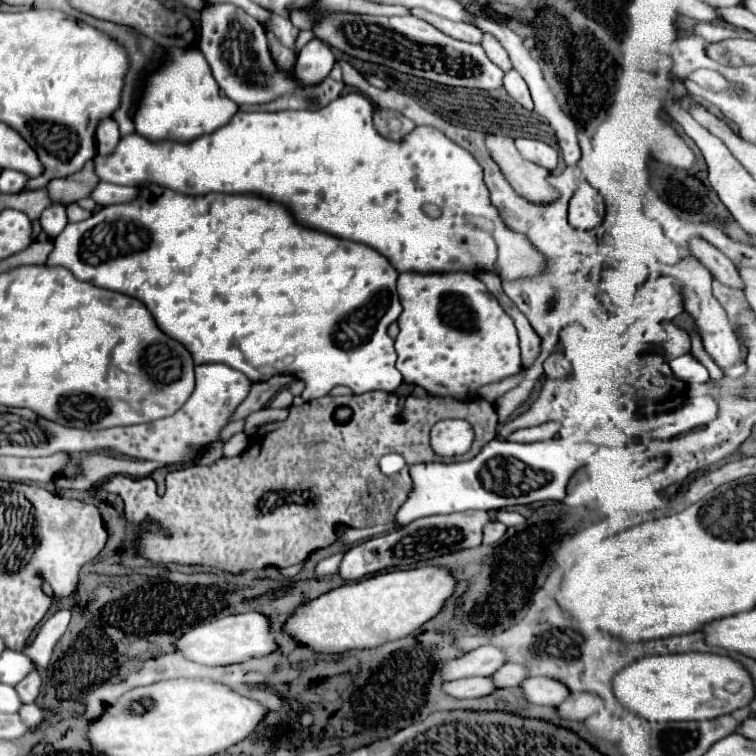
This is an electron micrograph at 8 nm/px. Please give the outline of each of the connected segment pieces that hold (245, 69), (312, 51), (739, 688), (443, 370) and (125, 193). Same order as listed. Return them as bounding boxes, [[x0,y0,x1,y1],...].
[[199,3,289,105],[295,39,335,85],[611,653,753,721],[395,273,521,399],[91,183,137,207]]

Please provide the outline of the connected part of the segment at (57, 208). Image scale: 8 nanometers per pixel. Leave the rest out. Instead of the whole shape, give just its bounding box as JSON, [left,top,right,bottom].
[41,201,67,237]

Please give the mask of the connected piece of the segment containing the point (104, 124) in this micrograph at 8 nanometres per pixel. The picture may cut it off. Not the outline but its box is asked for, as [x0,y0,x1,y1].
[95,117,121,155]

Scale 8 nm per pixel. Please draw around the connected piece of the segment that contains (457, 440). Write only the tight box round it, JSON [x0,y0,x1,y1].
[431,419,471,457]

